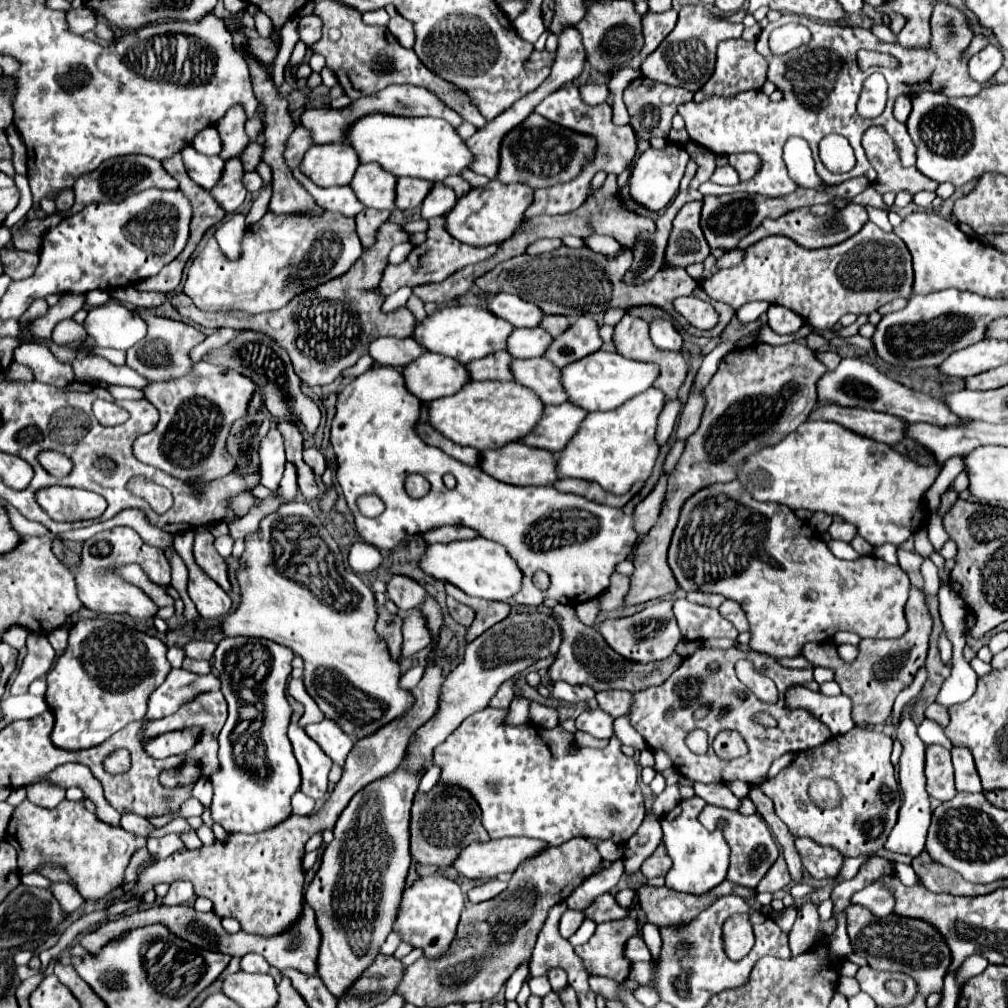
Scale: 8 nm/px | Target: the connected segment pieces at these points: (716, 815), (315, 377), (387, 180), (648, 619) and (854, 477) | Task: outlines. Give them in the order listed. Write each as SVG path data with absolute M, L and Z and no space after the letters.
M705 806L705 810L699 816L699 822L709 830L715 830L719 820L727 822L727 826L723 828L723 836L725 836L729 848L731 848L731 866L729 866L727 878L731 882L735 882L735 884L755 888L759 884L759 880L767 874L767 870L773 866L777 856L779 856L779 850L777 850L777 844L775 844L775 840L771 836L771 830L767 828L767 824L763 822L763 818L759 814L741 816L741 814L733 812L733 810L719 808L719 806Z
M385 222L381 230L377 230L377 238L373 246L365 248L361 258L341 278L333 278L313 290L305 290L305 294L297 294L293 302L289 302L277 312L247 316L245 312L231 310L227 314L235 318L225 318L225 312L199 310L193 304L193 300L183 292L179 292L173 298L173 306L179 310L179 314L187 322L201 326L201 328L213 328L213 330L221 326L229 326L235 330L249 328L249 330L257 330L275 338L287 350L293 362L295 374L305 384L325 386L325 384L331 384L335 378L339 378L339 374L345 368L353 366L363 354L367 354L371 340L379 336L407 338L413 332L413 326L415 326L413 314L407 308L399 308L393 314L383 314L381 304L385 298L377 294L377 286L387 266L387 254L399 242L409 242L409 234L405 234L401 224Z
M361 164L353 182L349 182L351 190L357 194L357 200L367 208L387 208L393 210L395 198L395 182L397 178L385 172L377 164Z
M663 600L657 602L645 610L641 610L635 616L619 618L619 620L607 620L601 624L599 632L603 634L605 642L623 658L631 658L629 662L657 662L669 658L669 654L675 652L675 646L681 640L681 632L677 628L675 616L671 612L673 602Z
M803 422L803 424L799 426L799 430L791 432L791 434L789 434L787 438L783 438L779 444L761 448L761 452L757 452L757 454L749 454L749 458L745 458L745 462L737 468L737 478L735 478L735 480L739 480L747 490L751 490L751 496L753 496L755 500L785 504L785 506L789 506L791 510L811 510L811 512L821 510L821 512L831 514L831 516L841 516L843 520L855 524L857 530L859 530L859 536L863 536L873 548L877 548L877 546L883 546L883 544L895 544L895 546L903 544L903 542L923 524L923 510L927 512L925 502L923 502L923 492L935 482L937 474L939 474L939 468L937 468L937 466L919 466L919 464L911 462L907 456L897 454L895 450L891 450L887 444L875 442L875 440L871 440L871 438L863 438L863 436L859 436L859 434L855 434L855 432L851 432L851 430L843 428L843 426L839 426L839 424L835 424L835 422Z

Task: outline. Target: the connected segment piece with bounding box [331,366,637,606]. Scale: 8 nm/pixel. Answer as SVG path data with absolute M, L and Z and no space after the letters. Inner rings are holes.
M375 366L375 368L367 370L365 374L357 376L351 384L347 384L337 398L337 414L331 424L331 444L333 444L333 450L339 460L337 482L345 494L349 510L355 516L357 532L367 544L371 544L379 550L385 550L385 548L391 550L405 536L421 534L439 524L461 524L461 526L469 526L469 528L477 530L479 536L485 536L493 542L503 544L509 550L509 556L517 562L517 566L521 566L523 586L513 596L515 604L539 606L543 602L543 598L547 596L561 604L573 606L579 600L581 602L593 600L597 594L601 594L609 586L609 576L613 574L615 566L631 554L631 550L637 542L637 534L633 530L631 516L623 514L623 510L619 510L619 508L597 504L597 502L587 500L577 494L557 492L551 486L525 486L523 488L523 486L503 484L503 482L483 474L475 466L465 466L459 460L441 452L439 448L433 448L433 446L427 446L425 442L421 442L421 438L413 430L413 424L417 422L419 412L421 412L421 402L405 390L401 372L391 366ZM409 474L423 474L431 482L431 490L427 496L411 498L405 492L405 478ZM445 474L453 474L457 478L457 486L453 490L445 488L445 484L443 484ZM361 494L377 494L385 504L385 512L377 518L361 516L361 512L355 504L355 500ZM537 570L545 570L551 578L551 586L547 592L541 592L531 584L531 576Z

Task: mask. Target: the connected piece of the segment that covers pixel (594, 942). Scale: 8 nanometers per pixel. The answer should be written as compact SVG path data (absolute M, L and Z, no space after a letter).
M631 918L597 924L597 930L589 942L575 948L587 974L607 974L605 978L623 982L629 974L629 962L623 958L623 948L627 938L633 934L637 934L637 924Z

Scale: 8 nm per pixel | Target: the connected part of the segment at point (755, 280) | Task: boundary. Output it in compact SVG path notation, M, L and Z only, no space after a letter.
M867 222L853 238L831 246L831 248L819 248L819 250L807 250L797 246L793 240L783 236L769 236L761 242L749 246L745 250L743 262L739 262L733 268L725 268L715 272L709 280L701 282L705 294L711 300L725 302L733 306L733 310L739 310L743 304L753 300L765 300L769 304L779 304L789 308L791 312L799 314L807 326L817 330L829 330L837 324L837 320L843 314L871 314L879 306L891 302L893 298L909 298L911 286L913 286L913 268L911 268L911 254L893 232L883 232L873 222Z

